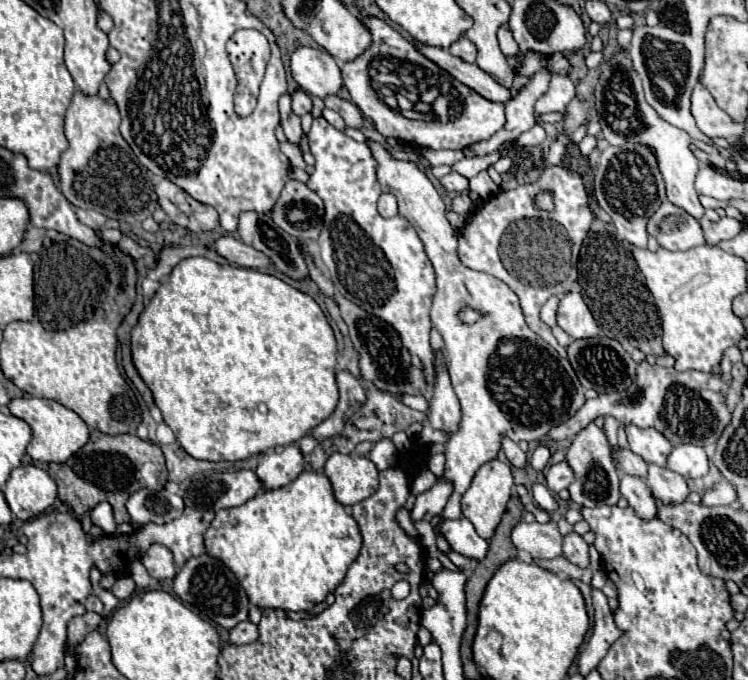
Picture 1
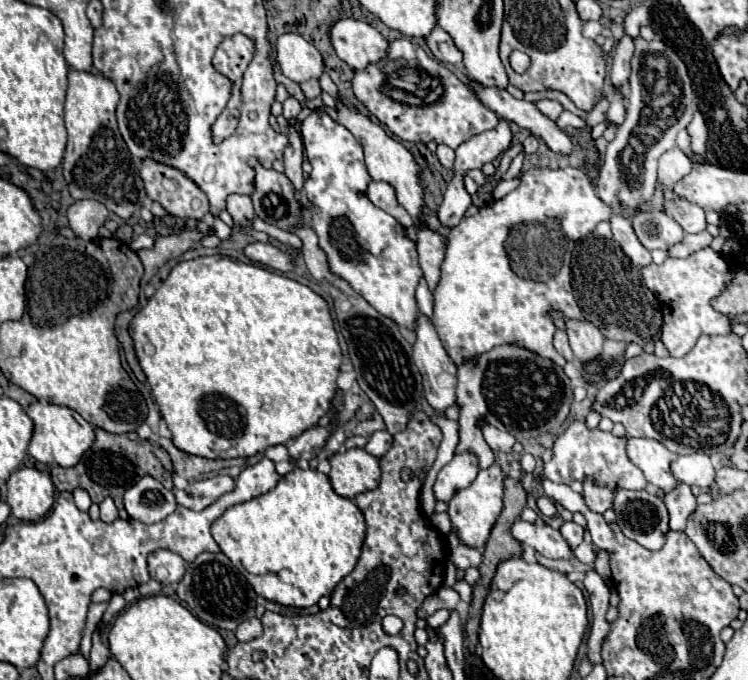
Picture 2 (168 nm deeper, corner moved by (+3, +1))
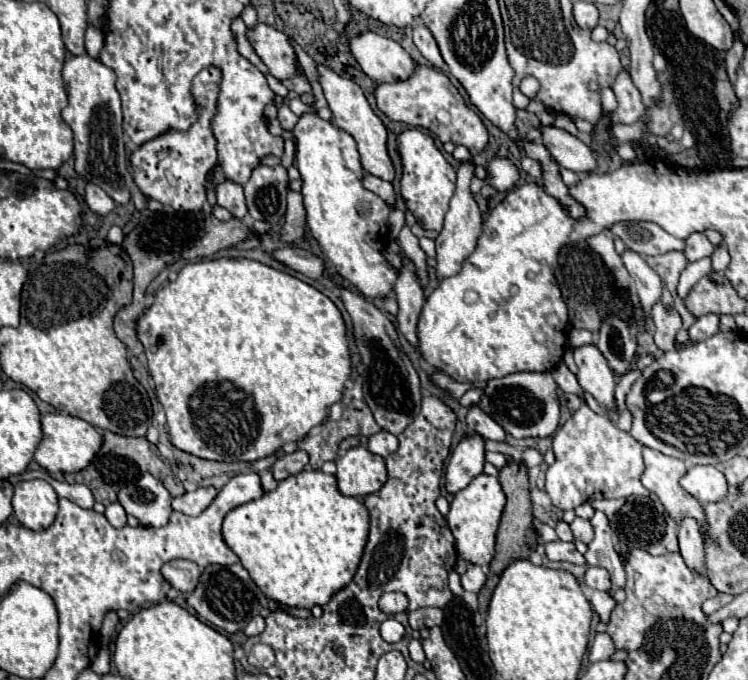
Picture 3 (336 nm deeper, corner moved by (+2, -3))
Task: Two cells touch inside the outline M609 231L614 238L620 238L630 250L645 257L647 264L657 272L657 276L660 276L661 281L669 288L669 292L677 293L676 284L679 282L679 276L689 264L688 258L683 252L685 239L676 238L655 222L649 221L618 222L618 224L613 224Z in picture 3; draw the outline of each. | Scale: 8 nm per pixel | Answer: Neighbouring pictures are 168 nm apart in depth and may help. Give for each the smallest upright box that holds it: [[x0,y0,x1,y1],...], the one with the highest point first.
[[609,221,685,257],[645,251,689,294]]

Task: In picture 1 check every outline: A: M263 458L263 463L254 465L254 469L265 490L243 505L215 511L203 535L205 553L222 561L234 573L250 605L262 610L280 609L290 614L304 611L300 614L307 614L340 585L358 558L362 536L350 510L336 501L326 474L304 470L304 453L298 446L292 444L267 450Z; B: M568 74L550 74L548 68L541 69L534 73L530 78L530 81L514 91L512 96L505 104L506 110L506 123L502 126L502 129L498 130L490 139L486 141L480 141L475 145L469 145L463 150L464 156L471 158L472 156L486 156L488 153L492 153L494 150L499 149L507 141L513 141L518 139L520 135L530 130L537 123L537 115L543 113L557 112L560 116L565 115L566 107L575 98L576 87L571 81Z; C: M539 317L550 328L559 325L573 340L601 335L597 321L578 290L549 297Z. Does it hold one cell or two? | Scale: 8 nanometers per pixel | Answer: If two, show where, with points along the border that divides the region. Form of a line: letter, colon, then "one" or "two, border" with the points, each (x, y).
A: two, border (304, 470), (289, 483), (265, 490)
B: two, border (551, 74), (547, 89), (535, 101), (534, 113), (536, 115)
C: two, border (561, 296), (558, 299), (559, 303), (555, 313), (557, 324)

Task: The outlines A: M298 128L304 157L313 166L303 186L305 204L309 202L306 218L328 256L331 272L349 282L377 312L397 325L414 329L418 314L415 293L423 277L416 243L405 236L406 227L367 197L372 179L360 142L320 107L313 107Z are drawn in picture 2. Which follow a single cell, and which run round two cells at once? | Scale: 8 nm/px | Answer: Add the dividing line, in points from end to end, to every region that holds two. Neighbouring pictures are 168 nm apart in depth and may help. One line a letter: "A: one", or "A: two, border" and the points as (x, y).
A: one

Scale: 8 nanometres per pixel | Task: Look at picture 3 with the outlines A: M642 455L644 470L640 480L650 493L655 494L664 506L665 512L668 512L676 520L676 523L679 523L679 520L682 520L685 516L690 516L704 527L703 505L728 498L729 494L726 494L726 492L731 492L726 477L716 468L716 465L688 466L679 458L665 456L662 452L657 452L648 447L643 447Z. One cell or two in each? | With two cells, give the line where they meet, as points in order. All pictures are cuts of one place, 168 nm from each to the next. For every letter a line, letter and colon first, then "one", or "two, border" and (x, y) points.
A: two, border (688, 466), (678, 482), (702, 505)

